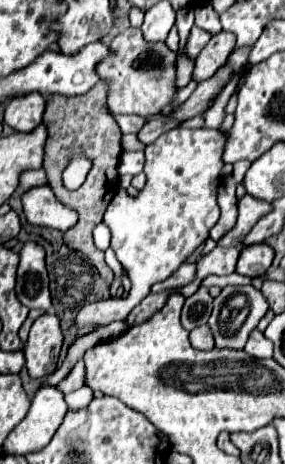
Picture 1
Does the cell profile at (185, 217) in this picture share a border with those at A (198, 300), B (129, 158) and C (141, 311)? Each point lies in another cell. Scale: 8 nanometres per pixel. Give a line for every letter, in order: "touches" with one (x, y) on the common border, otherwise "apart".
A: apart
B: touches (145, 160)
C: touches (136, 305)

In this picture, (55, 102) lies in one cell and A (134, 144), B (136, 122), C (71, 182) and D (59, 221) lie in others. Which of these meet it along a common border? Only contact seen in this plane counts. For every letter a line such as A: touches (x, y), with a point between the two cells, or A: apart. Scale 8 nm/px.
A: touches (121, 143)
B: touches (116, 121)
C: touches (66, 166)
D: touches (65, 206)

